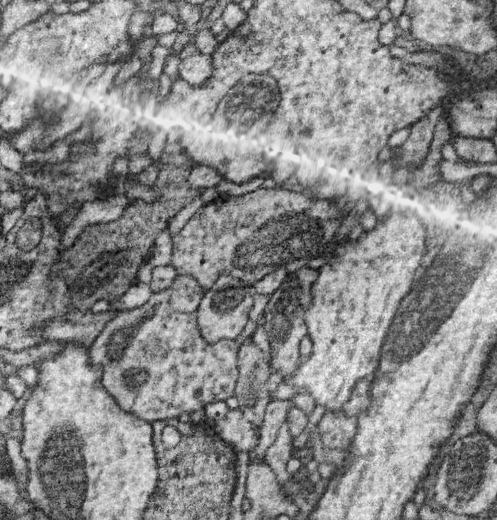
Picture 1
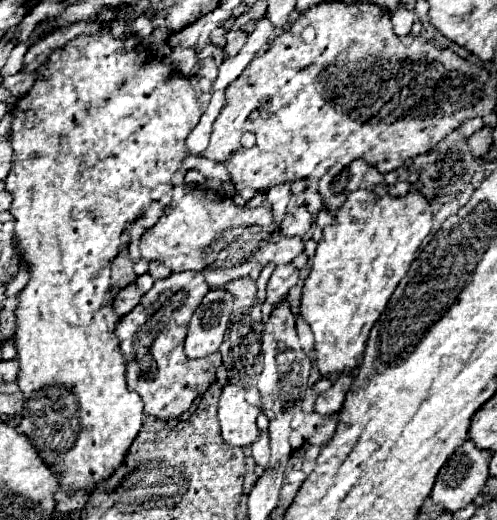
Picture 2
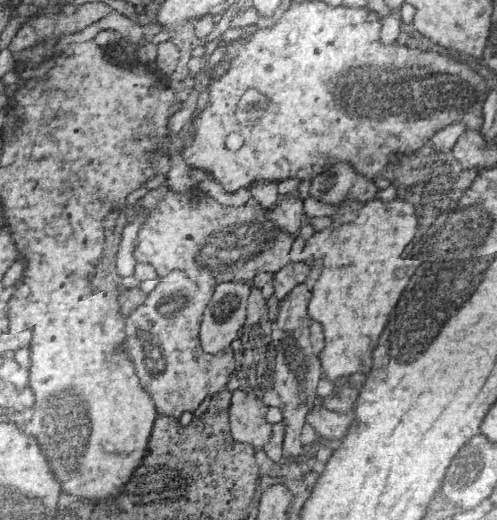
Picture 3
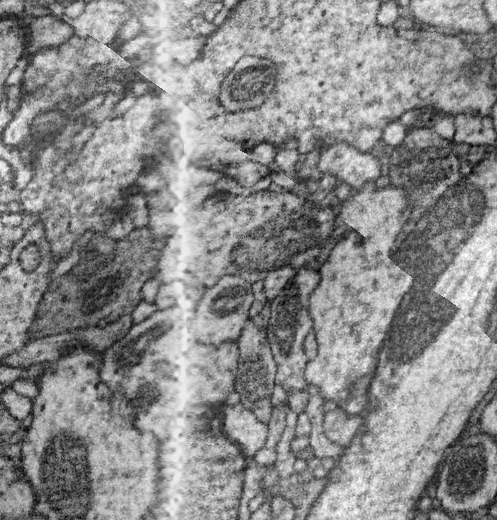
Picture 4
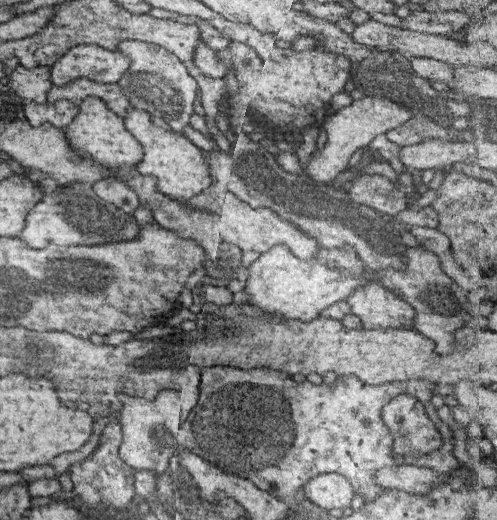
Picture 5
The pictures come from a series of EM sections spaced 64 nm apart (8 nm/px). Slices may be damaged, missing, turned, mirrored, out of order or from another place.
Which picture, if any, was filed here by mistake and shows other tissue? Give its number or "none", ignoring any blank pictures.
5

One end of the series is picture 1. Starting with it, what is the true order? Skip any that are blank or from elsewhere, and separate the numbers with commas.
1, 4, 3, 2

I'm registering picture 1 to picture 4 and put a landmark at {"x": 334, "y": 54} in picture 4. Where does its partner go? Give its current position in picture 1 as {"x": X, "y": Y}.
{"x": 336, "y": 72}

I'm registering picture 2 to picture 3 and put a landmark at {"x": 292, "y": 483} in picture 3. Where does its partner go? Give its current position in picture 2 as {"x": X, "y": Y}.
{"x": 280, "y": 485}

